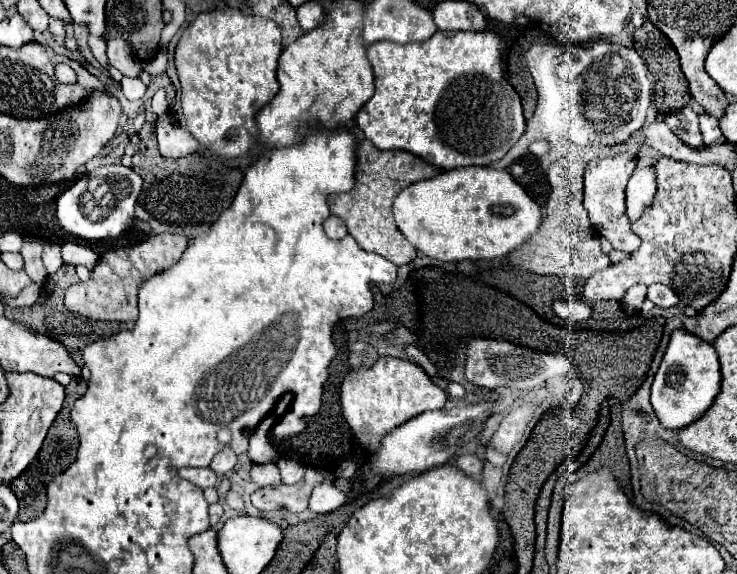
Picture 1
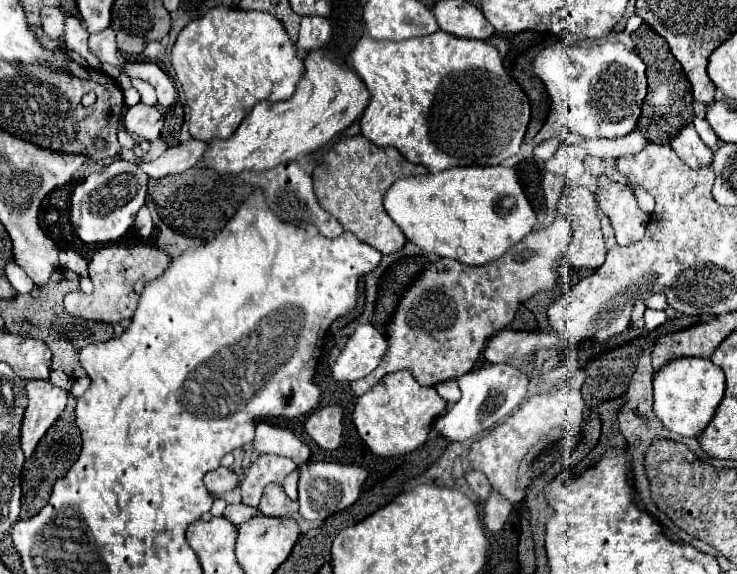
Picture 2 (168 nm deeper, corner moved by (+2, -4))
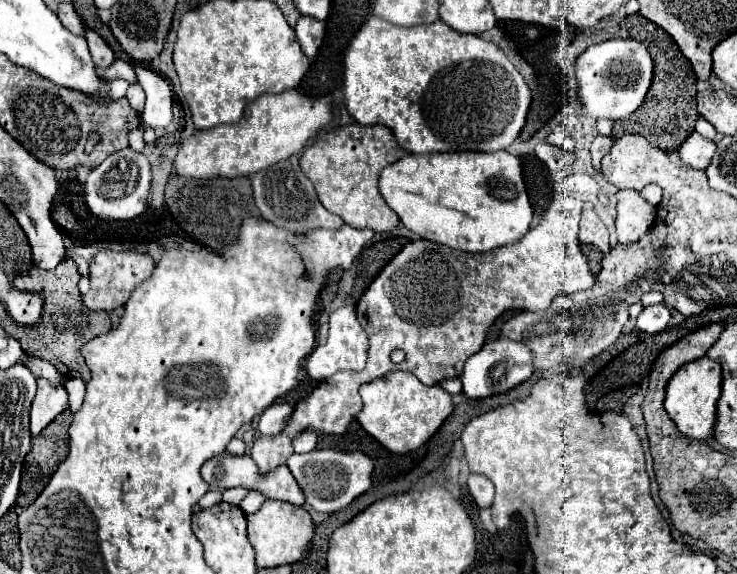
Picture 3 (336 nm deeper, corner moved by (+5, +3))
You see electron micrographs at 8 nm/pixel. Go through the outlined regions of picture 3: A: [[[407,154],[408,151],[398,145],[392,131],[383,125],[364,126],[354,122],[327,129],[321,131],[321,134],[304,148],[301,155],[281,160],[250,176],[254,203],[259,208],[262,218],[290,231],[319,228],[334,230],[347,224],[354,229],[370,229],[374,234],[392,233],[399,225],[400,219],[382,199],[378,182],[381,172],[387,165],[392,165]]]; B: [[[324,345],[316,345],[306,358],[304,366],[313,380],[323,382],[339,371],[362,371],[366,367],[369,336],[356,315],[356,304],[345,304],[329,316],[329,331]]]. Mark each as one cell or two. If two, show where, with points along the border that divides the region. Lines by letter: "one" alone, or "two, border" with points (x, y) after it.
A: two, border (299, 155), (297, 160), (300, 169), (312, 184), (317, 199), (344, 223)
B: one

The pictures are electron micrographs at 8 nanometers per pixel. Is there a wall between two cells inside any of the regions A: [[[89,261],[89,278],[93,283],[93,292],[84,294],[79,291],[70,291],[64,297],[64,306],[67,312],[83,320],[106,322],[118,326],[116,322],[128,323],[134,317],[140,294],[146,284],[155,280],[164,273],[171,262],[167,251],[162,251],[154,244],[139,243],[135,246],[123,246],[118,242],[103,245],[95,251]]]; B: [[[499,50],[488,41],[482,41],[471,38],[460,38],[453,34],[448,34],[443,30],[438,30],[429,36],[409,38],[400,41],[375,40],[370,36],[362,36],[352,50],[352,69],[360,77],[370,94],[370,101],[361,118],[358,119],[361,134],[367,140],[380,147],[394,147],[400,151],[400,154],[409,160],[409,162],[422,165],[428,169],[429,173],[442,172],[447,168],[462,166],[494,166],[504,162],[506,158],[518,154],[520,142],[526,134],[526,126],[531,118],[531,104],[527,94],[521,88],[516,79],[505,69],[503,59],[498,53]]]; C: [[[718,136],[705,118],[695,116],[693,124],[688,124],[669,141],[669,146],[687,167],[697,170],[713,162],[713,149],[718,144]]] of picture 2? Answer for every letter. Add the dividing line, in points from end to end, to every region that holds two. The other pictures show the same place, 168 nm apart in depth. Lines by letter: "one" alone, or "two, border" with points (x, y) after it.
A: one
B: one
C: two, border (693, 124), (699, 138), (712, 149)

